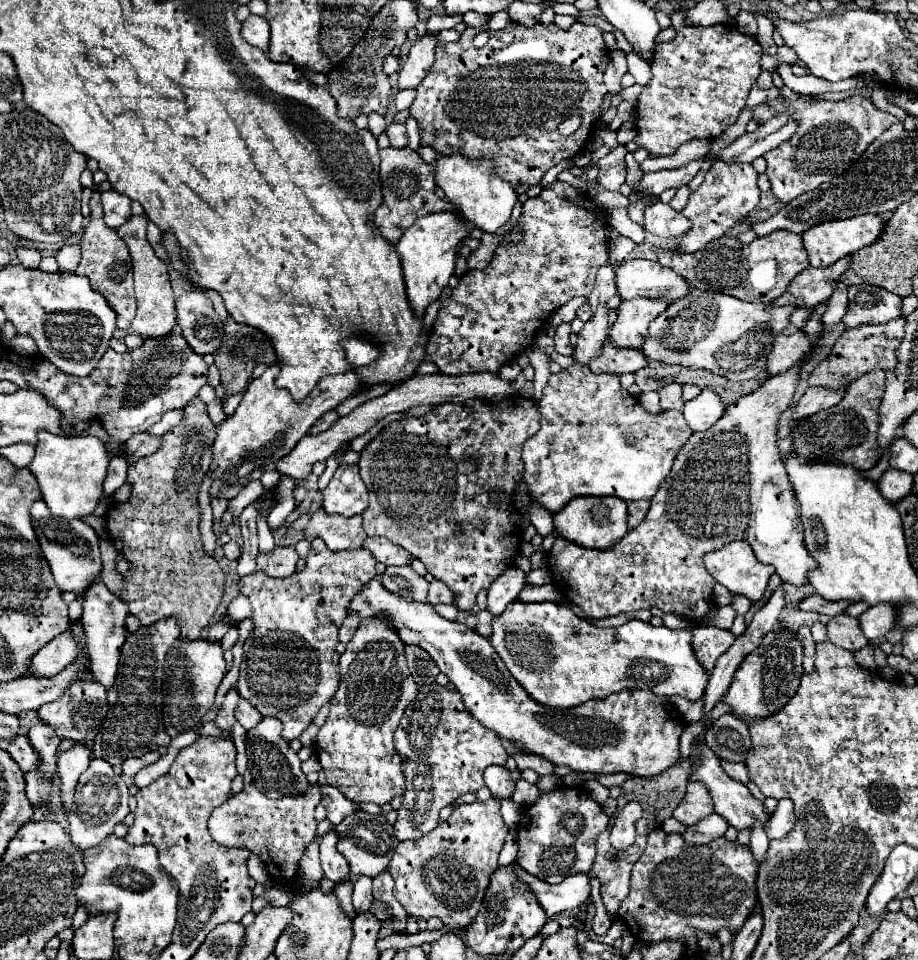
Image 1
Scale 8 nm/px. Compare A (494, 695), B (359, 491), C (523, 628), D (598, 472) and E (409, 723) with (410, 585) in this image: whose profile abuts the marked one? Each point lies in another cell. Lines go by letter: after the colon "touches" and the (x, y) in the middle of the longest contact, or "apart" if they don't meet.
A: touches (399, 595)
B: apart
C: apart
D: apart
E: apart

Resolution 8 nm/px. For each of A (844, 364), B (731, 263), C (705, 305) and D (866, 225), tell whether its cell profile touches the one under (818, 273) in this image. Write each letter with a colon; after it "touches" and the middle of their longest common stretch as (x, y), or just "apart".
A: apart
B: touches (789, 284)
C: touches (783, 305)
D: touches (830, 264)

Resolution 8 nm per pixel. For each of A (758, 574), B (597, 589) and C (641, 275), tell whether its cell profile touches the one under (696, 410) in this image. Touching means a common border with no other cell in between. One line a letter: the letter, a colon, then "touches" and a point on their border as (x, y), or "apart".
A: apart
B: touches (714, 424)
C: apart

